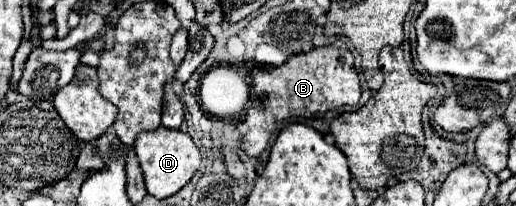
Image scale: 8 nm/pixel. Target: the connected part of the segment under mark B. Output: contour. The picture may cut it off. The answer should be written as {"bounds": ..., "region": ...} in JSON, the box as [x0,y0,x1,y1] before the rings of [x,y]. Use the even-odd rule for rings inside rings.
{"bounds":[241,39,361,157],"region":[[[341,39],[325,47],[313,47],[307,53],[291,55],[279,67],[255,69],[249,75],[249,85],[253,93],[251,105],[245,115],[249,133],[241,143],[241,149],[249,157],[259,157],[265,151],[271,135],[277,131],[281,121],[289,117],[313,117],[319,111],[323,115],[335,107],[355,105],[361,97],[361,81],[353,65],[353,55]]]}

